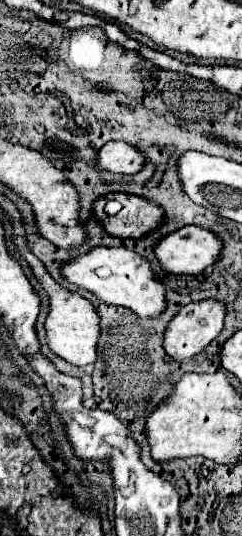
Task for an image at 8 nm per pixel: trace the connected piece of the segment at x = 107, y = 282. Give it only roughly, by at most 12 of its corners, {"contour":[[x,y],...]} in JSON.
{"contour":[[95,247],[63,277],[109,305],[155,319],[167,307],[151,261]]}

